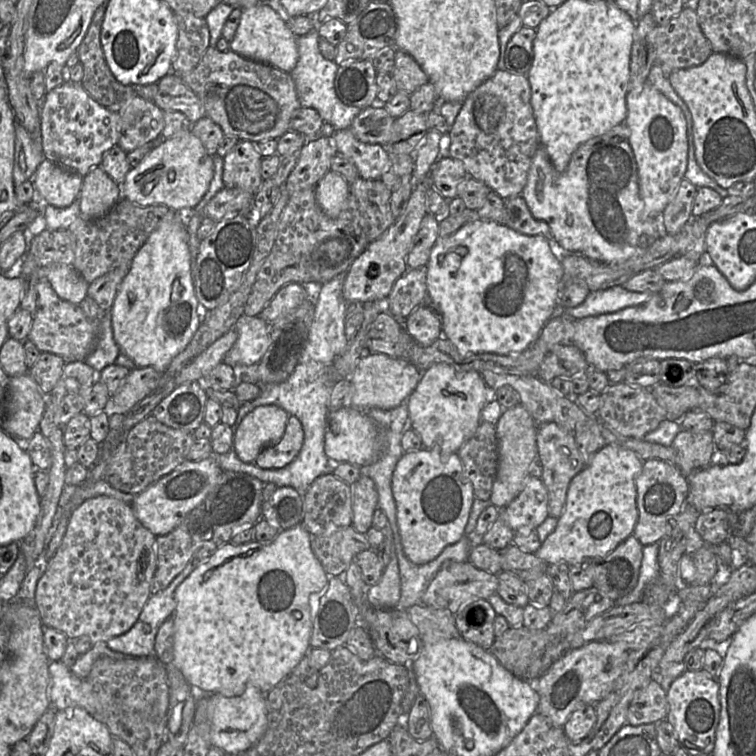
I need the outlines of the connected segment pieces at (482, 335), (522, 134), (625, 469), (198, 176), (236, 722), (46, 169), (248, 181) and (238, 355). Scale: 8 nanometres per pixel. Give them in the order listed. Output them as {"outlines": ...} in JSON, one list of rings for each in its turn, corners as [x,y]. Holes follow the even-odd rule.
{"outlines":[[[[475,218],[465,223],[453,235],[439,238],[431,250],[427,267],[426,286],[427,298],[432,309],[441,319],[442,336],[448,339],[461,356],[472,354],[493,353],[498,355],[519,354],[525,351],[538,337],[542,327],[552,317],[555,307],[559,304],[560,294],[563,290],[563,267],[560,262],[561,255],[552,243],[542,235],[528,236],[521,234],[504,223],[497,223],[489,219]]],[[[497,69],[490,78],[481,83],[465,98],[462,108],[449,131],[449,138],[449,156],[463,163],[468,176],[483,182],[504,200],[521,195],[527,183],[532,159],[541,145],[531,105],[531,87],[527,76]],[[484,94],[496,96],[504,107],[504,115],[491,133],[484,132],[477,125],[473,112],[475,101]]],[[[607,444],[597,451],[591,462],[570,481],[564,510],[557,520],[556,528],[548,535],[534,553],[546,564],[566,563],[569,566],[593,558],[602,558],[612,552],[623,540],[632,535],[638,519],[636,478],[644,461],[632,450],[623,446]]],[[[191,129],[182,130],[149,151],[136,167],[129,170],[121,185],[122,198],[143,207],[164,205],[178,213],[186,213],[201,201],[213,175],[213,157]]],[[[253,685],[247,686],[240,696],[210,694],[208,718],[211,723],[212,746],[232,755],[244,752],[256,744],[267,729],[266,694]]],[[[44,159],[37,168],[32,182],[37,201],[65,208],[77,200],[83,177]]],[[[240,140],[223,158],[224,187],[256,194],[263,182],[260,173],[262,158],[256,143]]],[[[242,315],[235,324],[238,338],[223,362],[246,368],[260,361],[269,345],[270,325],[260,316]]]]}

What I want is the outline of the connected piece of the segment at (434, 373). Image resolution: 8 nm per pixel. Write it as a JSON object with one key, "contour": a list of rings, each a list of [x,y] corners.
{"contour":[[[436,363],[421,373],[421,377],[406,400],[411,429],[420,437],[422,447],[429,449],[438,447],[442,461],[449,455],[458,453],[463,444],[469,440],[481,423],[481,412],[490,400],[495,399],[495,391],[488,388],[481,374],[476,371],[456,371],[446,363]]]}

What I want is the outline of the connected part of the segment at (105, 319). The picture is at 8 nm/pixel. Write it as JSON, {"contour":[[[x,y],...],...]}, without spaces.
{"contour":[[[108,310],[99,322],[99,340],[96,349],[85,359],[95,371],[101,372],[105,367],[115,364],[121,353],[112,328],[112,315]]]}

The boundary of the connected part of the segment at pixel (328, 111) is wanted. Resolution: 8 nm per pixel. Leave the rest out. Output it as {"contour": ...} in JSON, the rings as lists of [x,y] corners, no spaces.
{"contour":[[[318,26],[306,35],[297,37],[299,59],[290,75],[295,83],[301,107],[315,109],[323,121],[331,124],[336,131],[347,129],[362,110],[348,106],[338,98],[334,81],[339,65],[323,57],[319,49],[319,38]]]}

